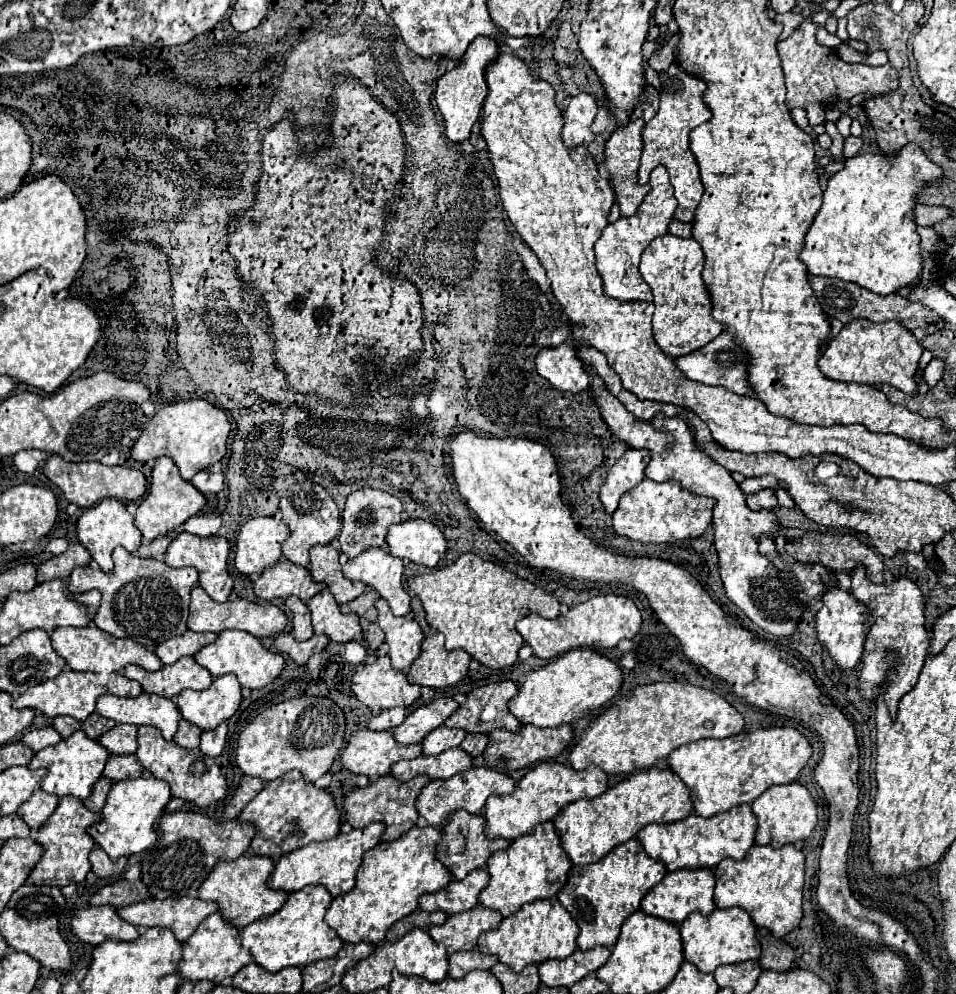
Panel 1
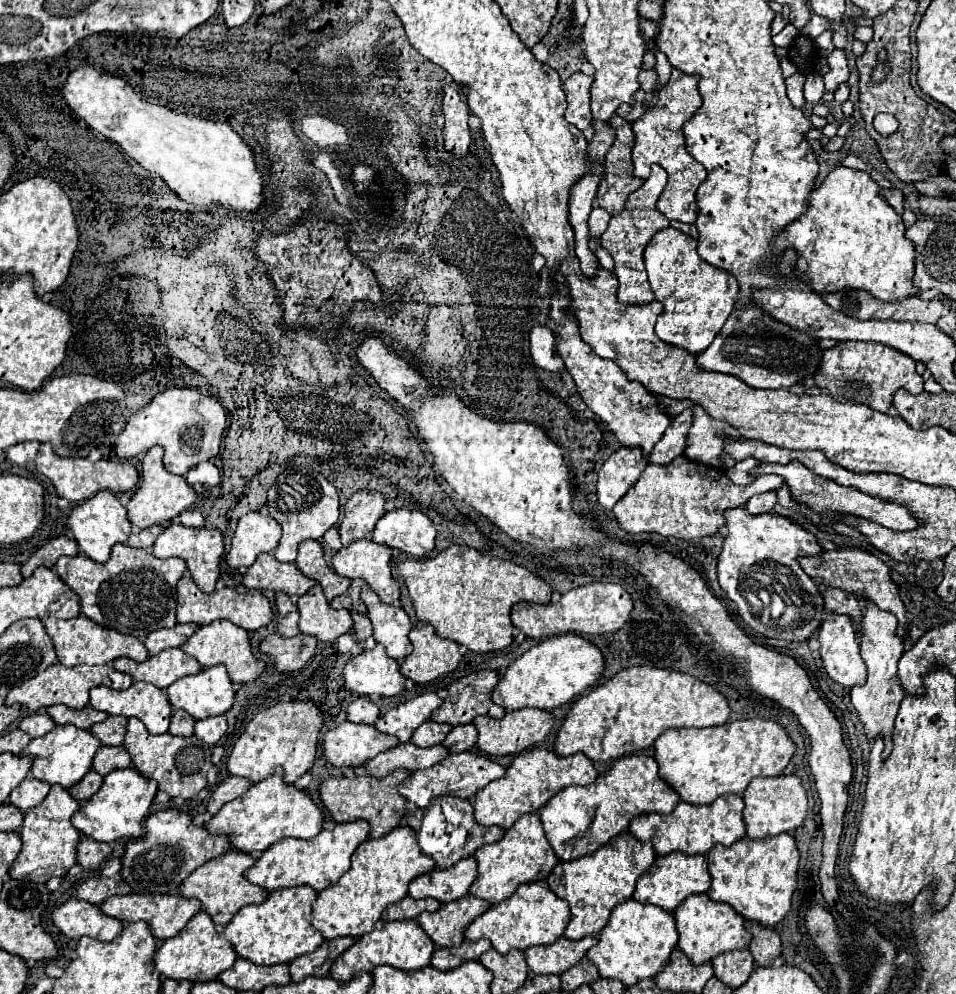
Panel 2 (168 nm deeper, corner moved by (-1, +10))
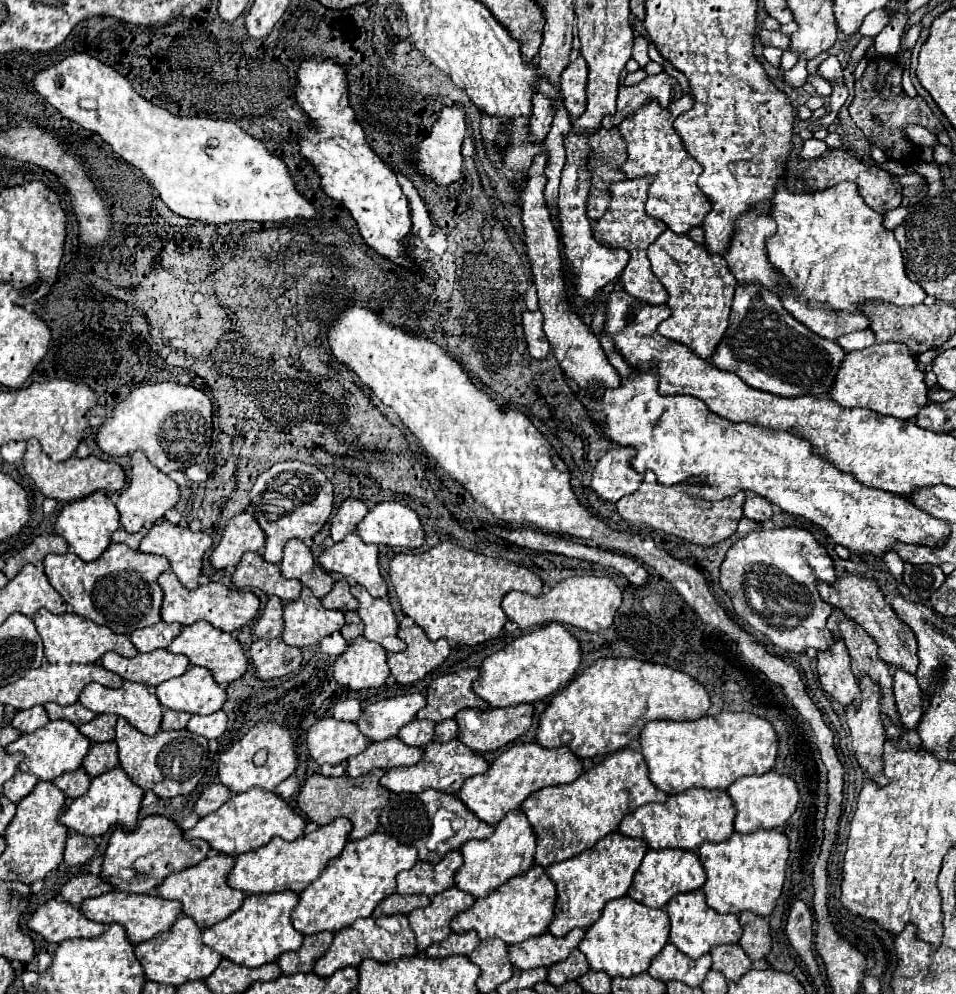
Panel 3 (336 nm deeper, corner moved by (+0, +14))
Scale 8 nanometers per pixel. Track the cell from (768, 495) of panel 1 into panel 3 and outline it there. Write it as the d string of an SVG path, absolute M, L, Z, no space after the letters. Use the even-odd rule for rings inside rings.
M757 494L747 496L745 504L743 504L743 516L753 520L753 522L767 522L771 518L771 504L763 498L759 498Z

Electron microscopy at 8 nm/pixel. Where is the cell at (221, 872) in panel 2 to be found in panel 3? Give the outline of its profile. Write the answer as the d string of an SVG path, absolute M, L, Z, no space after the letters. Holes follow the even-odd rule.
M209 854L203 862L187 868L187 870L181 870L181 872L175 872L175 874L169 874L167 880L163 880L159 886L157 886L157 896L159 898L167 898L167 900L179 900L183 906L181 906L181 912L189 918L195 920L195 924L203 930L207 926L213 926L221 920L225 920L227 916L231 916L245 900L245 894L239 892L239 890L233 890L231 886L227 886L227 874L229 870L233 868L233 858L231 856L225 856L225 854Z

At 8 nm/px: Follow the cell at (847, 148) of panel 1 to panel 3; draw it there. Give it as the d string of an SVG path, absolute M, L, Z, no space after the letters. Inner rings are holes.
M809 138L809 140L805 140L805 144L803 144L801 152L799 152L799 158L801 160L813 160L813 158L819 158L825 150L827 150L827 146L825 146L823 140Z

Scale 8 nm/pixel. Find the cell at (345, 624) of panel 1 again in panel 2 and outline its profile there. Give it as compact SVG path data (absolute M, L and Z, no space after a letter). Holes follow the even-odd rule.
M312 586L304 596L298 598L296 604L300 610L302 634L312 634L324 642L334 642L354 626L350 610L334 610L324 598L320 586Z

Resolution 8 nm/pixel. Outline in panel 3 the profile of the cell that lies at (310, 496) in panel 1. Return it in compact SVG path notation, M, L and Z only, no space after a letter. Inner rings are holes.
M279 462L265 470L253 484L253 494L249 494L247 512L255 516L261 530L265 532L265 552L261 554L265 562L279 564L283 558L283 546L291 538L301 538L311 542L311 538L323 528L333 506L333 484L327 476L303 462Z

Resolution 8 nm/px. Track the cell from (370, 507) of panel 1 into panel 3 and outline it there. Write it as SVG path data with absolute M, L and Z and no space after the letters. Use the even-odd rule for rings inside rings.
M347 498L339 504L337 514L331 518L331 538L333 542L341 542L347 534L351 534L357 524L363 520L363 516L367 514L367 506L357 500L357 498Z

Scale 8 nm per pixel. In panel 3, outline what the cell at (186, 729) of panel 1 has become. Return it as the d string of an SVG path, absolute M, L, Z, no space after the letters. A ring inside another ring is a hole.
M165 710L163 712L163 720L161 720L161 728L163 730L183 730L189 722L189 714L187 712L175 712L175 710Z

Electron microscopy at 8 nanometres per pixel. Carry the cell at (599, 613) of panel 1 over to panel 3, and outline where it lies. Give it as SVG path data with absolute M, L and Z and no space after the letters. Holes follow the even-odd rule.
M573 576L561 580L551 588L549 594L529 596L523 592L507 592L503 596L501 608L509 620L513 620L521 630L543 626L543 624L569 624L587 632L599 632L611 626L617 608L621 606L621 590L607 576Z

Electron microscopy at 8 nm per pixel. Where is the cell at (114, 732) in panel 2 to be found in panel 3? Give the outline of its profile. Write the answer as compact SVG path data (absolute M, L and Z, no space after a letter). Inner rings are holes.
M97 714L91 722L79 726L79 732L87 736L91 742L107 742L115 740L115 714Z

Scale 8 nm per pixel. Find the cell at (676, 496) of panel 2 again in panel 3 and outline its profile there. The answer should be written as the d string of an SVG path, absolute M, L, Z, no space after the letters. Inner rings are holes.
M647 472L641 486L635 494L623 496L617 502L617 512L633 524L647 524L651 528L663 530L667 534L675 534L679 538L685 538L687 542L699 544L699 546L713 546L737 530L737 522L743 516L743 502L745 492L739 492L731 498L725 498L721 502L705 502L699 498L691 498L683 494L683 486L663 486L657 482L655 474Z

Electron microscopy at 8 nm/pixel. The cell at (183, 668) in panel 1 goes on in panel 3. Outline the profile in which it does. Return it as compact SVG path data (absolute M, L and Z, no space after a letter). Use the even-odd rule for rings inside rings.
M167 650L137 654L133 658L123 658L115 652L107 652L103 654L101 666L119 674L123 680L131 680L145 686L157 686L163 682L161 678L169 680L181 676L189 666L189 658L169 654Z

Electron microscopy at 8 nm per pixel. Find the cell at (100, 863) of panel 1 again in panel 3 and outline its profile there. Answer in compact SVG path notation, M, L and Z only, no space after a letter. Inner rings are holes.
M71 832L67 836L65 852L63 852L65 854L65 864L67 866L79 866L79 864L87 862L93 856L95 850L97 850L97 844L93 842L93 838Z

